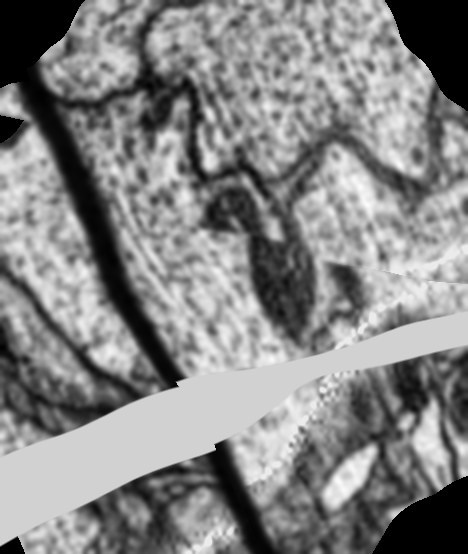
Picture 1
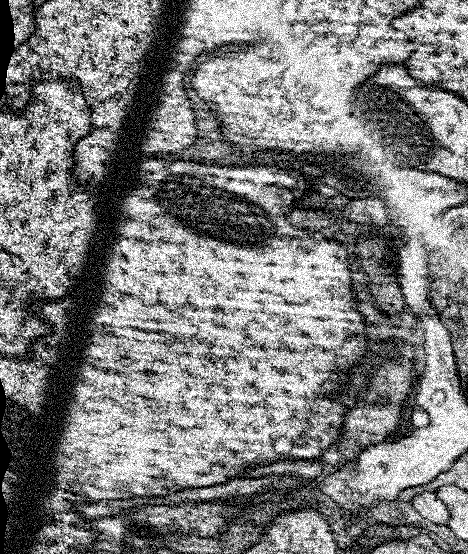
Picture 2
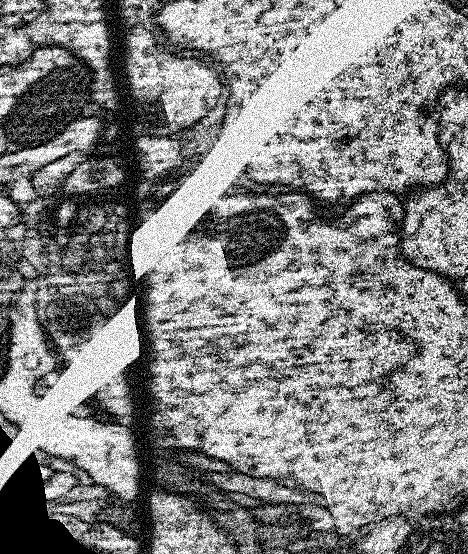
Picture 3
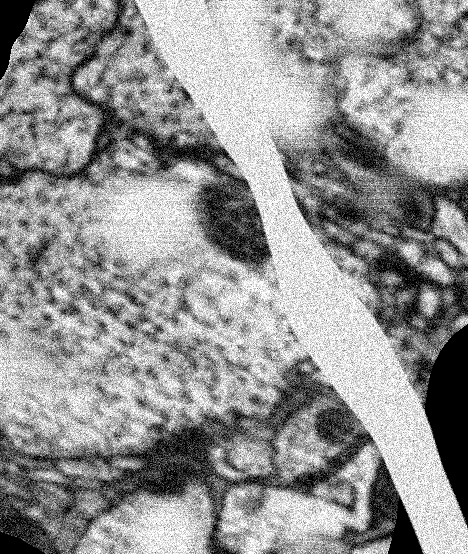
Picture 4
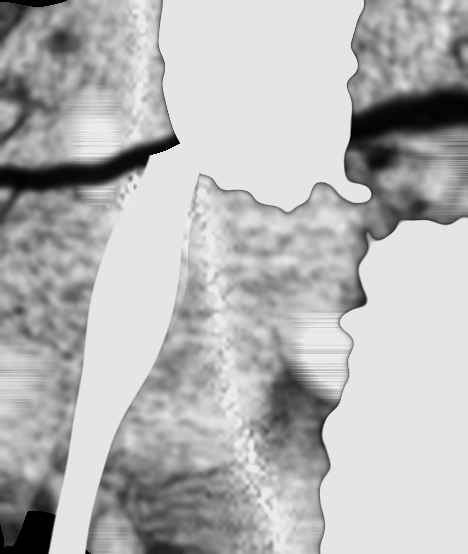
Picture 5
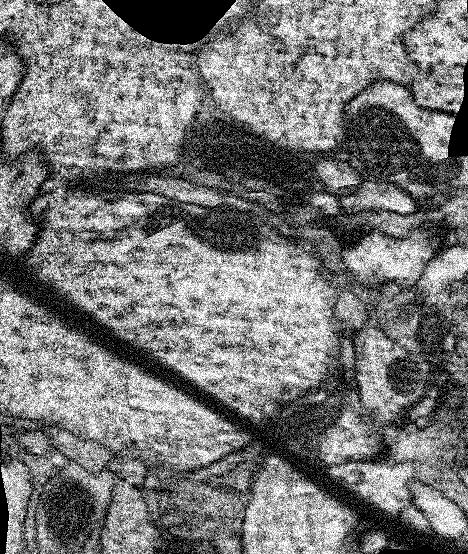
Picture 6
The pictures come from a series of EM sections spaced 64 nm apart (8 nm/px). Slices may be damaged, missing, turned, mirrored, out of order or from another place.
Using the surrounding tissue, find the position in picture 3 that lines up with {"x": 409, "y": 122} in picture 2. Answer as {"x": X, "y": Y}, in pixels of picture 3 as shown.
{"x": 28, "y": 106}

